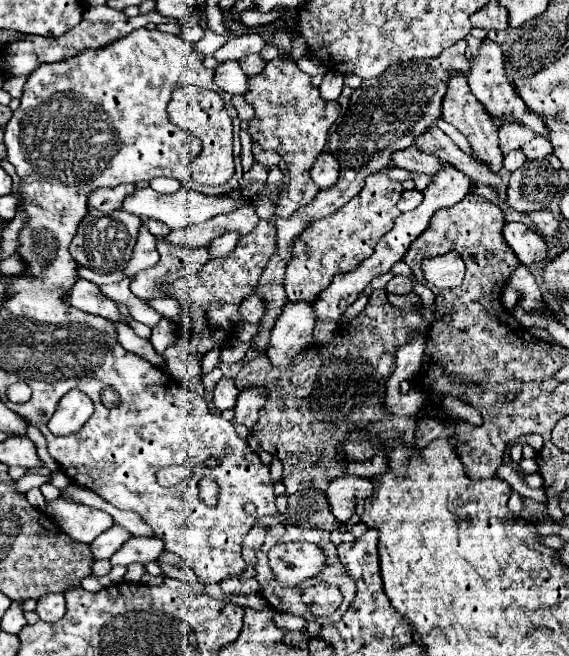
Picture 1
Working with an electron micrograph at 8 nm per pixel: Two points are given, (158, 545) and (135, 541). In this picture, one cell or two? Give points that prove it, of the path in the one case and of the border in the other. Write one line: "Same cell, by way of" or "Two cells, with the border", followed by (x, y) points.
Same cell, by way of (147, 546)

